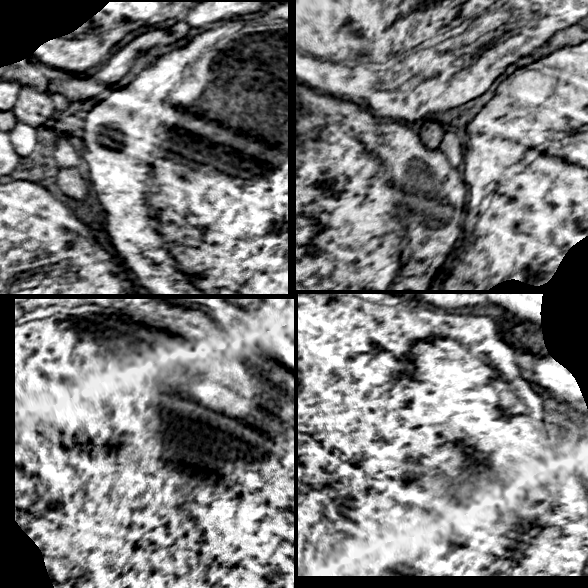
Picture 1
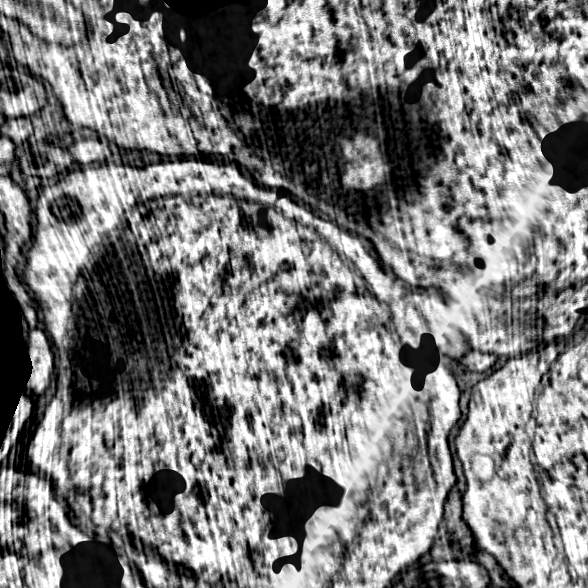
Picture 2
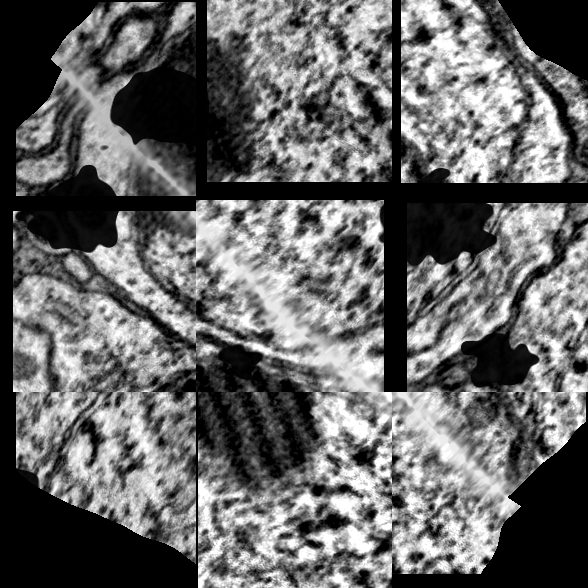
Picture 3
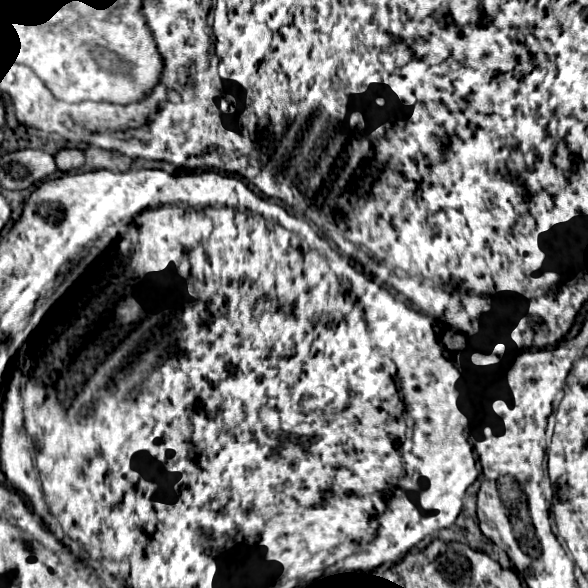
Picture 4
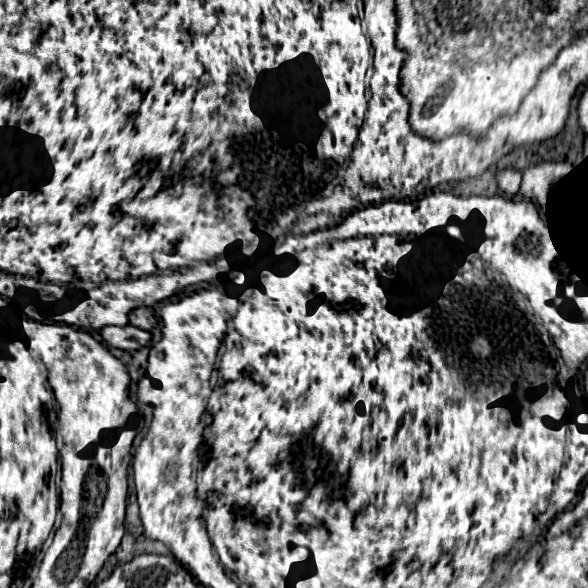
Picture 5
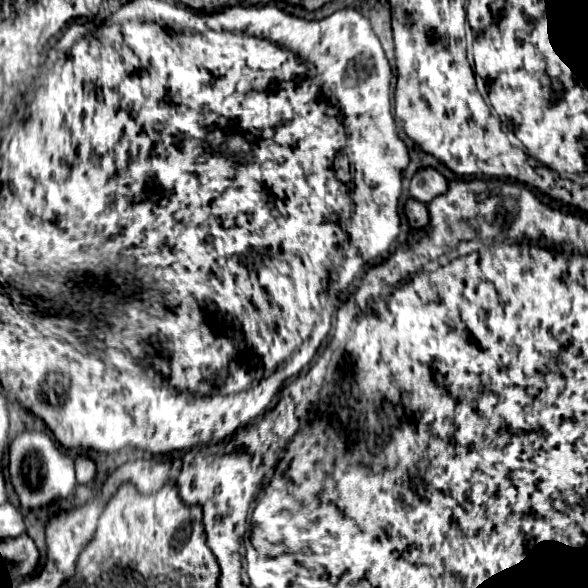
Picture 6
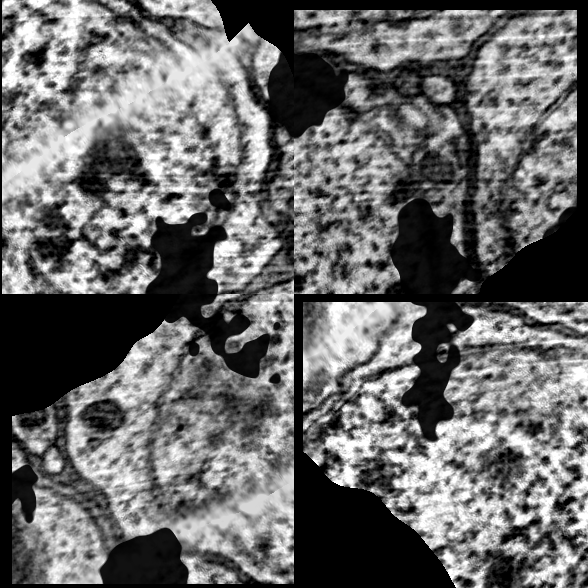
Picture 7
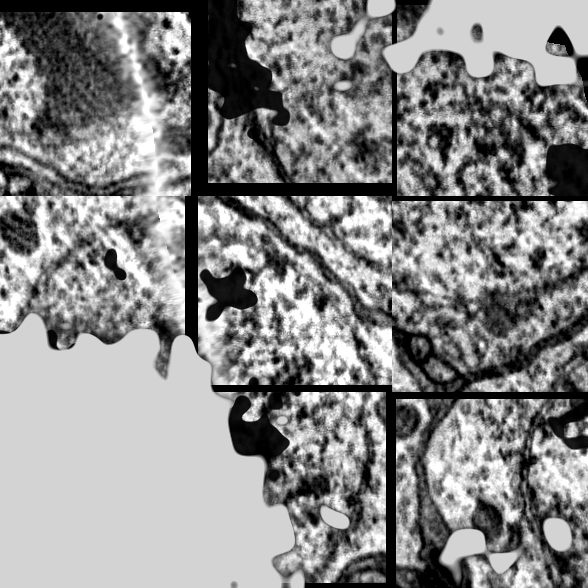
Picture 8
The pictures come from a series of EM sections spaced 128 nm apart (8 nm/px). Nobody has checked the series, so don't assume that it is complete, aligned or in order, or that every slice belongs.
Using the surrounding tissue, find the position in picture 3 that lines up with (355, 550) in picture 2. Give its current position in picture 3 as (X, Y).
(522, 137)

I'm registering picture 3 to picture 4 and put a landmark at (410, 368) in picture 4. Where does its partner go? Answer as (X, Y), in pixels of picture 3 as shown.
(435, 320)

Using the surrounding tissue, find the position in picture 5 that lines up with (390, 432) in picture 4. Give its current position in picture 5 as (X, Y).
(212, 431)

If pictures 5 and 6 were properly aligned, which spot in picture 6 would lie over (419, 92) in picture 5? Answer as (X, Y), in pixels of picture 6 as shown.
(187, 560)

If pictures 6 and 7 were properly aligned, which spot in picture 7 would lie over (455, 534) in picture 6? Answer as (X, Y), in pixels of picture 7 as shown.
(465, 537)

